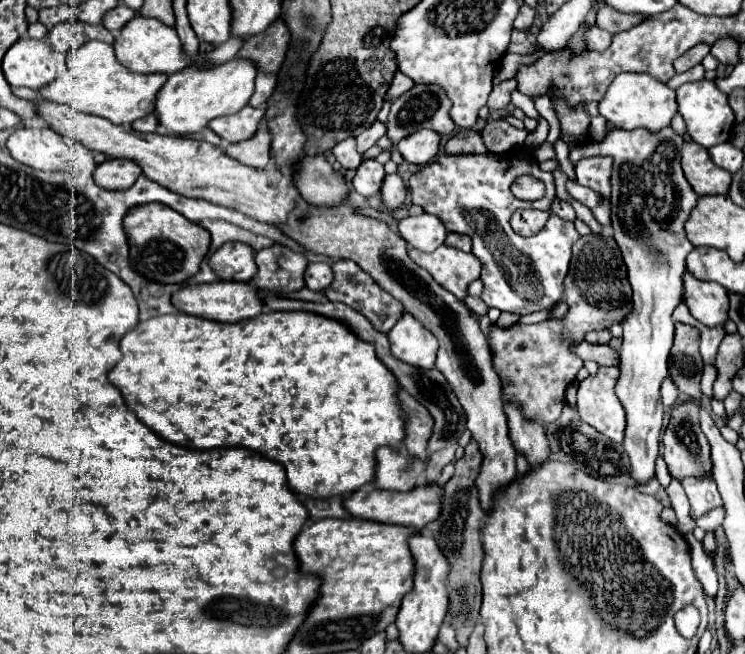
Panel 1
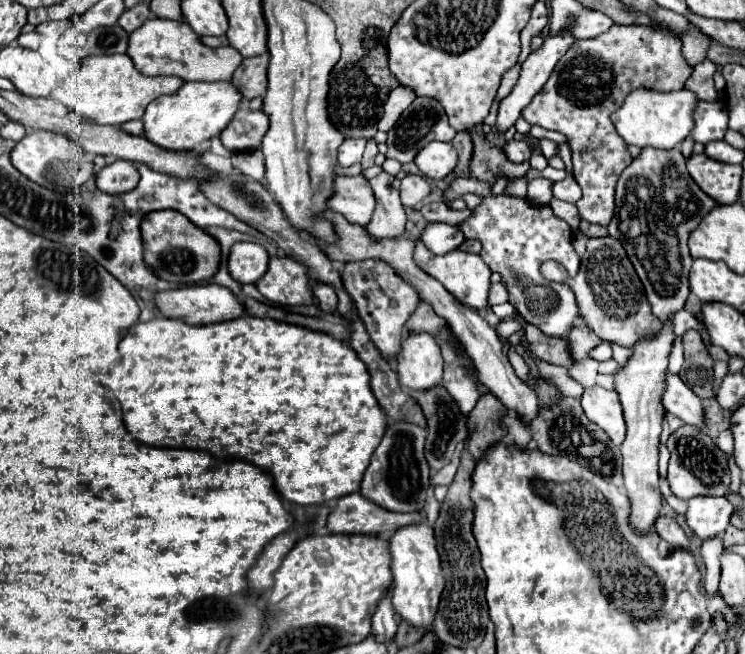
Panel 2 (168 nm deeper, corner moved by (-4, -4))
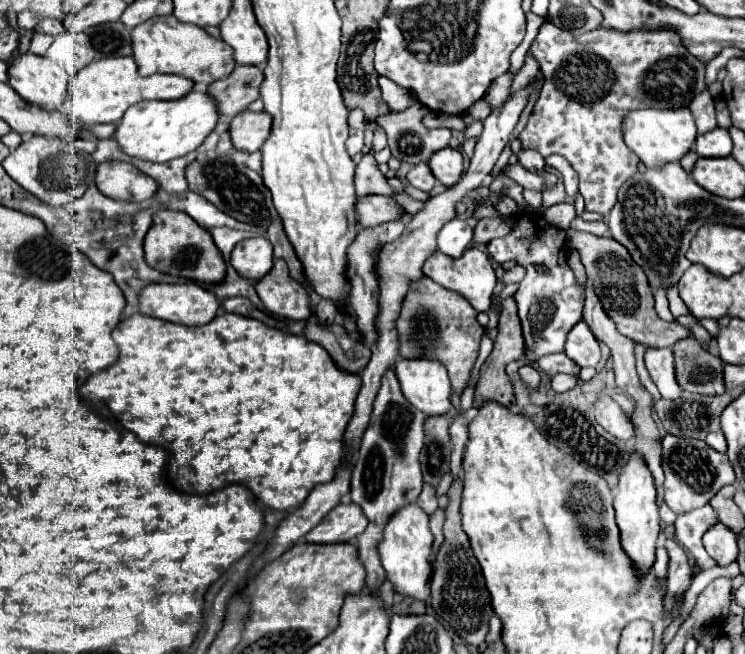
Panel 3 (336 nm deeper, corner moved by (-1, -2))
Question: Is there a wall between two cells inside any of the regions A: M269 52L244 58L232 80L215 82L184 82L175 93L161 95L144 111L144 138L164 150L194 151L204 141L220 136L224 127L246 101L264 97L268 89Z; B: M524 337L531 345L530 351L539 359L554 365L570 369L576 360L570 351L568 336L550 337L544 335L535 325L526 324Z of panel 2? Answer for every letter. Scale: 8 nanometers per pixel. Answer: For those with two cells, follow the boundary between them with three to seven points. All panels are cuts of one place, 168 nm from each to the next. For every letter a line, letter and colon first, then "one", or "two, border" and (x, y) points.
A: two, border (232, 79), (242, 92), (245, 102)
B: one

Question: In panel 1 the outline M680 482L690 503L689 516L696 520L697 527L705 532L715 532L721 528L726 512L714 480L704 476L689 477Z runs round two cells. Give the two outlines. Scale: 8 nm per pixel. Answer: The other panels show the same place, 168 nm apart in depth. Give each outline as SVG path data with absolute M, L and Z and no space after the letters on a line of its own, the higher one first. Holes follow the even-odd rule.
M710 476L704 478L689 477L680 481L690 503L689 516L698 520L712 509L724 507L723 498L719 494L714 480Z
M724 507L712 509L710 512L702 515L700 519L696 520L697 527L703 531L715 532L723 526L723 521L726 517Z

